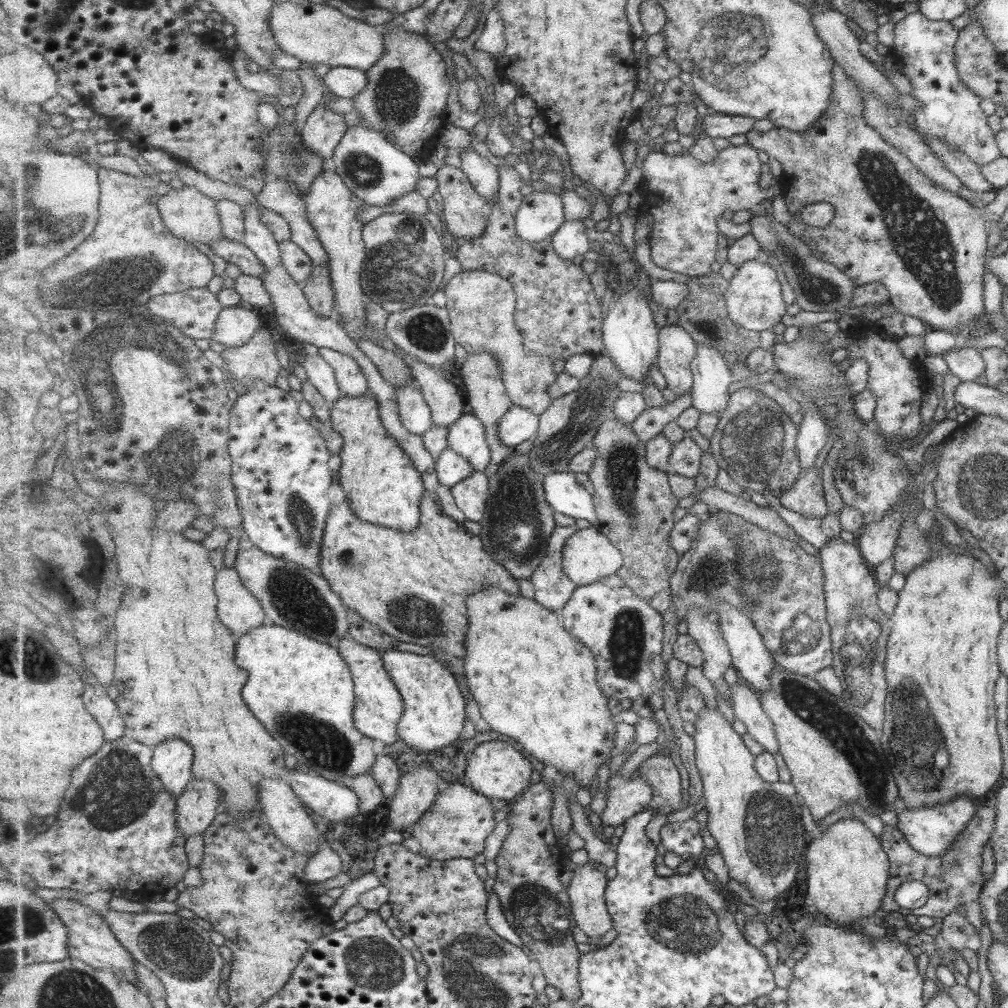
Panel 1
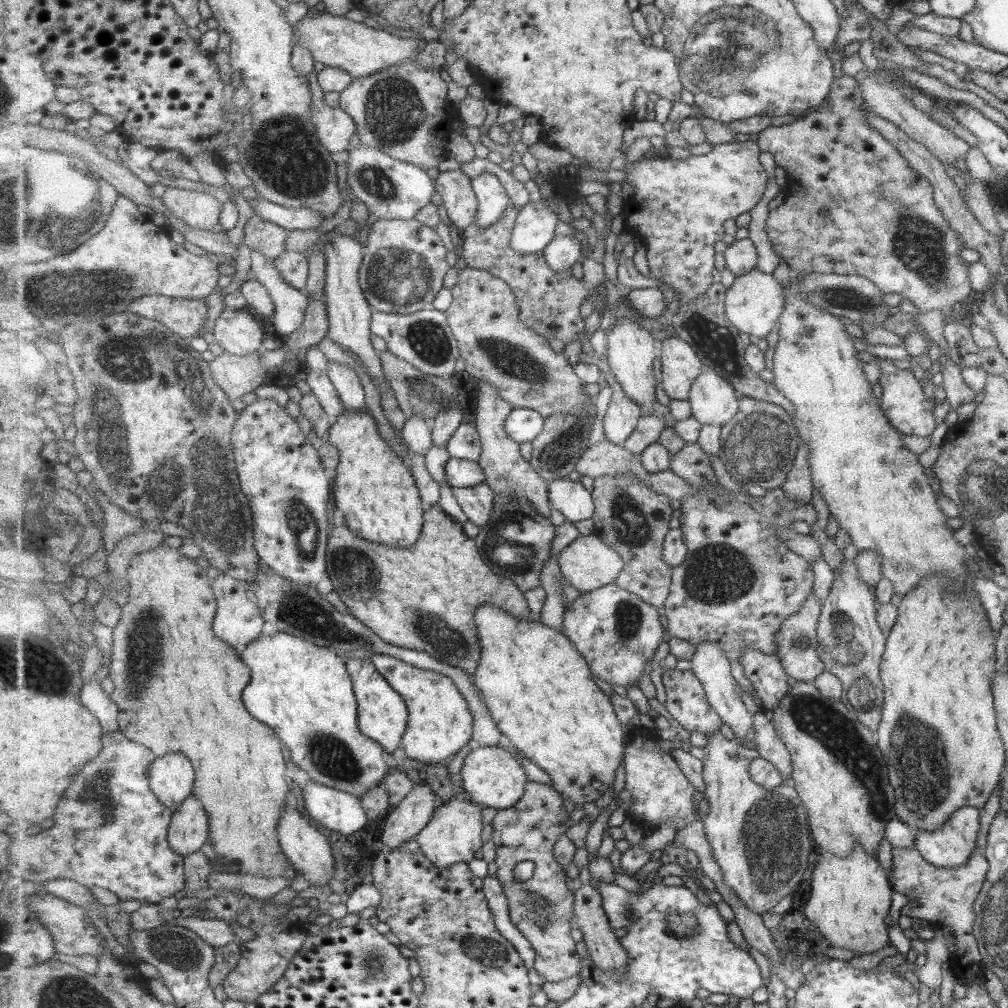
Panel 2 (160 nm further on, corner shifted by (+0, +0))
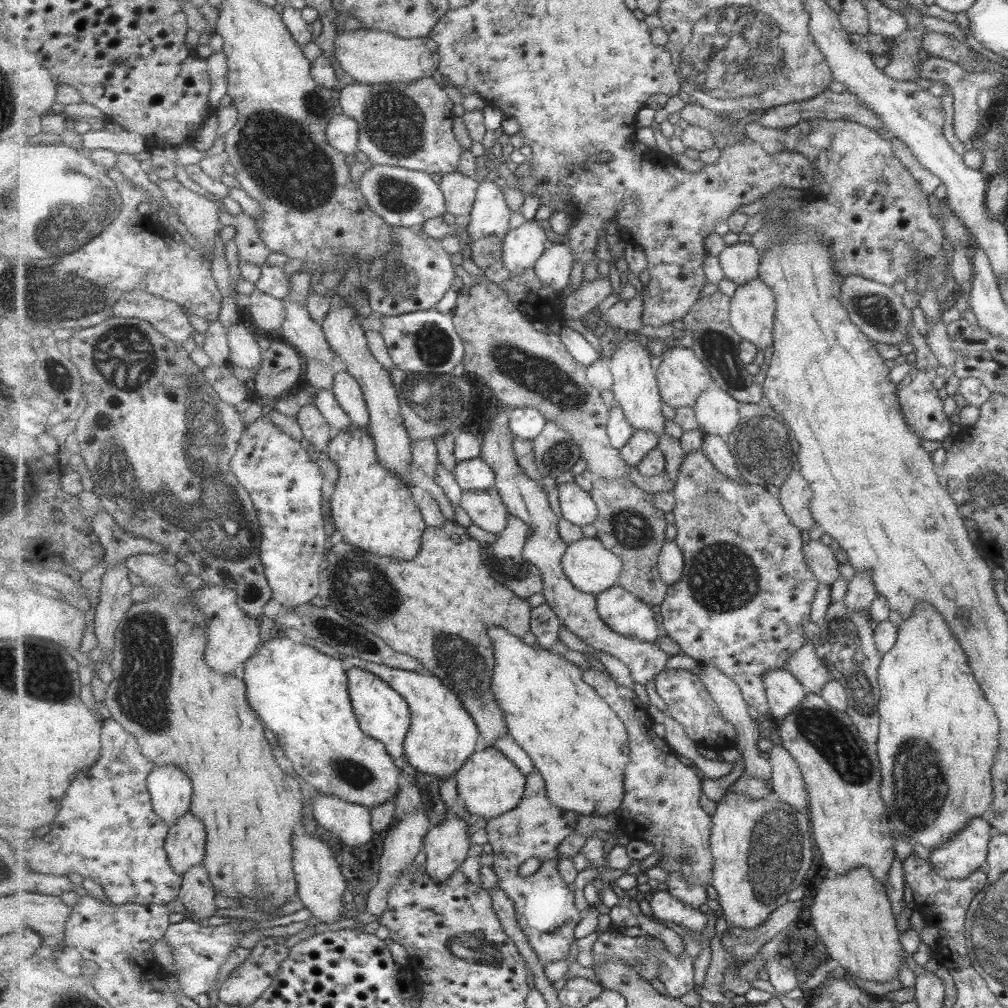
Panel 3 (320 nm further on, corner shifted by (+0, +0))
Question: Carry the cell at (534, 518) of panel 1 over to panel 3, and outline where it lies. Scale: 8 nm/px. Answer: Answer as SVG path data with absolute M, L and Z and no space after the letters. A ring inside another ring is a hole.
M511 514L508 527L502 533L496 535L493 543L483 543L482 547L485 563L490 567L490 573L494 576L495 581L515 592L519 599L525 600L535 596L535 594L544 593L542 570L532 562L529 562L523 554L527 539L531 535L531 527L526 522L523 522L522 518L517 518Z

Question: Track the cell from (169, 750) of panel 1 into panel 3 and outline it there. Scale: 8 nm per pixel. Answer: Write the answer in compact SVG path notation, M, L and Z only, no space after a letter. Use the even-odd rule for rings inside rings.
M156 766L148 776L154 811L171 827L190 812L194 782L181 766Z

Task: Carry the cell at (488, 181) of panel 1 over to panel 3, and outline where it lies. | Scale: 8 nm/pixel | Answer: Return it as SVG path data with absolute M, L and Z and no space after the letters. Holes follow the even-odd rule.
M492 176L489 182L480 183L474 209L466 225L471 242L493 236L504 242L508 236L513 212L507 206L500 187L501 182Z

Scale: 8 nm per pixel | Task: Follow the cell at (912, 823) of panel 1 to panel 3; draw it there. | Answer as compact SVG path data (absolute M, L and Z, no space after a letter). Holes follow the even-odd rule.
M979 817L972 818L951 840L930 850L930 867L943 877L969 877L985 864L992 837L991 827L990 823L979 820Z

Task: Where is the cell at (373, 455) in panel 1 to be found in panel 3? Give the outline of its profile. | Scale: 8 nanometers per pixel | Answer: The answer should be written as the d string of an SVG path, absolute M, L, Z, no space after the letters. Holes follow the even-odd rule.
M355 426L347 432L334 434L328 452L340 473L340 478L334 486L335 491L329 501L336 530L343 536L344 541L377 556L415 560L422 549L423 537L429 526L426 519L423 518L418 504L413 500L409 484L403 482L398 474L387 470L379 462L374 437L369 431L363 433L359 431L359 427Z

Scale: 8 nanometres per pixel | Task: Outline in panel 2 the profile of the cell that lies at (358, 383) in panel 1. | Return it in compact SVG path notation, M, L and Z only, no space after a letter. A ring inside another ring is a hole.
M330 361L328 375L337 388L347 410L366 411L363 384L349 364L341 365Z

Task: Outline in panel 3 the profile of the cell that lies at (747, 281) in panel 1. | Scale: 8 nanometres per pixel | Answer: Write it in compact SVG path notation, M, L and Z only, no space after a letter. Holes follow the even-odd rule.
M761 278L737 286L732 297L730 321L739 339L748 340L761 349L774 344L776 300L774 290Z

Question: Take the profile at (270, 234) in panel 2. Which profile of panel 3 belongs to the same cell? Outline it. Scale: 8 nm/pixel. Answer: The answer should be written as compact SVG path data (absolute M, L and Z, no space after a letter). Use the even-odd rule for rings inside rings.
M223 209L220 211L220 218L225 226L236 228L234 242L238 248L238 258L243 262L251 262L258 267L263 266L272 251L261 240L261 233L257 228L255 218L245 212L231 215Z

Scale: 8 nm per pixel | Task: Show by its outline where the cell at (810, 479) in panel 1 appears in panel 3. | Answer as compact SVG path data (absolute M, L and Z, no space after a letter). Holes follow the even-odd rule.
M696 450L687 454L681 467L677 484L673 490L676 496L676 507L673 510L677 535L675 537L678 545L682 547L686 568L681 581L668 586L668 594L663 605L660 606L662 625L666 630L667 636L681 645L681 654L695 659L700 665L716 666L721 672L732 678L740 687L746 703L757 710L761 718L771 717L771 707L768 701L767 687L764 683L764 676L768 670L776 668L787 669L791 655L803 649L806 644L807 634L803 630L803 625L811 618L811 608L815 602L815 596L819 592L819 579L815 577L809 563L806 561L805 550L801 544L801 529L791 522L789 515L782 505L780 497L780 487L775 485L754 485L749 482L746 485L738 484L733 478L723 474L712 462L711 459L702 451Z

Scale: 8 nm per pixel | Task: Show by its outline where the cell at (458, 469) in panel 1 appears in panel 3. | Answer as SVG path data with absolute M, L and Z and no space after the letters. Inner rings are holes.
M481 456L459 461L455 476L464 491L489 490L496 484L495 471Z

